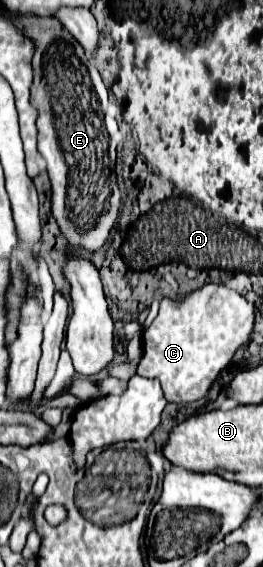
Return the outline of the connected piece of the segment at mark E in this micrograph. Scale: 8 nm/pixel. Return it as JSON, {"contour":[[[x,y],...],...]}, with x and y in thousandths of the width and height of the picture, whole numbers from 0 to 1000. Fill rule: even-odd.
{"contour":[[[91,28],[61,39],[76,49],[106,56],[106,63],[137,78],[137,95],[122,106],[129,120],[129,148],[122,148],[122,187],[144,190],[144,265],[175,282],[175,300],[190,310],[198,332],[198,381],[251,420],[259,437],[281,434],[327,444],[365,444],[403,434],[418,423],[418,406],[441,399],[464,370],[464,339],[441,310],[441,257],[449,250],[426,247],[426,236],[403,222],[403,187],[411,187],[411,159],[357,116],[335,109],[312,81],[259,60],[236,39],[198,32],[129,32]]]}

